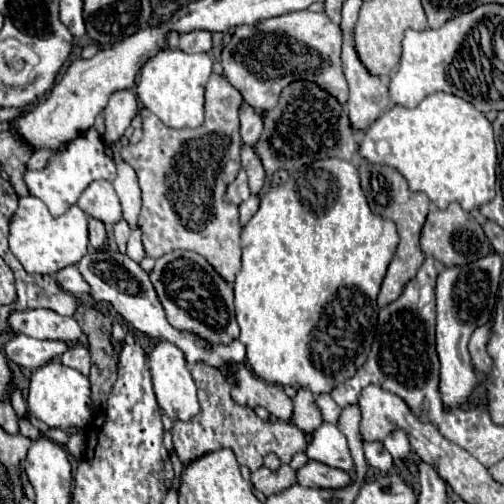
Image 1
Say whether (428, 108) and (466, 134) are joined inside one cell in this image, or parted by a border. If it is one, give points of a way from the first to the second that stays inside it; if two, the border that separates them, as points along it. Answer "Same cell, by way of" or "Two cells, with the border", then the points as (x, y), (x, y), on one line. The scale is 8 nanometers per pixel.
Same cell, by way of (446, 123)

